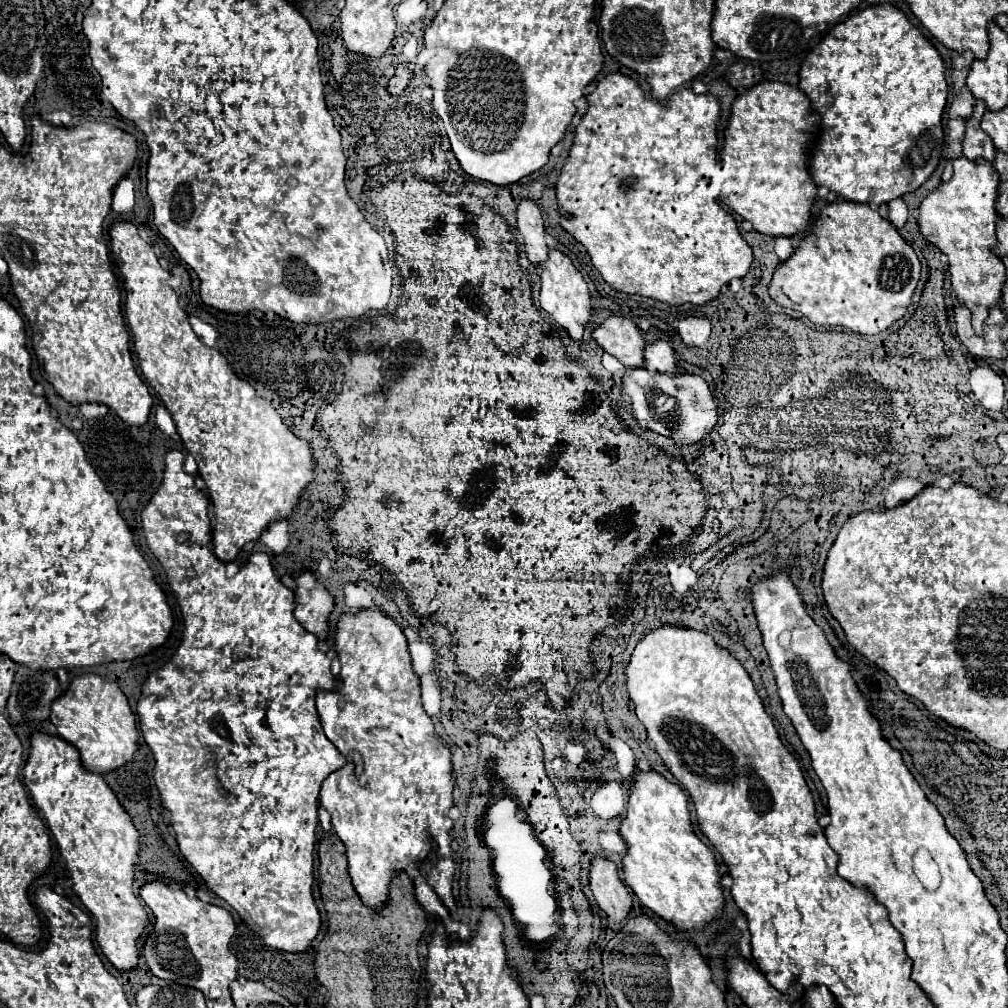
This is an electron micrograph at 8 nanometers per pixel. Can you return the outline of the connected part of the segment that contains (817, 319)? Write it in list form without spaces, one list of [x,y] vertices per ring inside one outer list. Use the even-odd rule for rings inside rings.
[[[835,201],[819,211],[813,231],[787,261],[779,263],[769,283],[769,295],[775,303],[803,313],[815,325],[841,325],[863,335],[877,335],[905,315],[919,281],[919,271],[921,263],[915,251],[877,209],[855,201]]]

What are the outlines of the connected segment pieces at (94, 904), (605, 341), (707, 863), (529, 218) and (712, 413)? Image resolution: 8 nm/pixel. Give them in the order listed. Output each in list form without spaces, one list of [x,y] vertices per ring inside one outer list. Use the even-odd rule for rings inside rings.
[[[33,733],[31,737],[31,755],[23,769],[25,785],[47,821],[57,847],[61,849],[61,857],[67,863],[69,875],[73,879],[73,891],[83,901],[83,905],[91,911],[97,921],[97,943],[103,955],[111,961],[111,965],[123,973],[129,973],[139,967],[139,939],[147,931],[149,915],[141,899],[133,893],[135,881],[135,865],[139,857],[139,833],[129,817],[129,813],[121,807],[115,793],[103,781],[101,775],[89,773],[79,759],[79,753],[73,745],[63,741],[61,737],[51,737],[45,733]]]
[[[611,315],[593,331],[593,337],[605,353],[617,357],[625,367],[643,367],[647,343],[631,319]]]
[[[637,771],[635,781],[629,787],[627,817],[621,821],[621,837],[629,849],[623,857],[625,883],[633,889],[639,901],[649,907],[663,921],[671,923],[677,931],[699,931],[719,919],[725,909],[721,873],[713,851],[693,833],[693,823],[687,807],[687,795],[675,783],[669,783],[655,771]]]
[[[523,199],[519,203],[519,207],[517,207],[517,227],[519,227],[519,233],[525,239],[529,261],[533,265],[541,265],[547,259],[549,247],[545,243],[545,225],[543,225],[541,211],[533,201]]]
[[[629,369],[623,377],[623,389],[633,401],[633,415],[639,421],[647,421],[649,429],[673,439],[677,447],[693,445],[705,441],[713,427],[717,425],[719,413],[715,399],[709,391],[709,385],[699,375],[681,373],[679,377],[671,377],[667,373],[651,373],[647,369]],[[657,397],[665,397],[673,403],[657,405]]]

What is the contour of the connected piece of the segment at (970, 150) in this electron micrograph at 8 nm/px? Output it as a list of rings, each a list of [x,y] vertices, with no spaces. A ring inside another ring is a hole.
[[[975,99],[975,107],[971,117],[965,121],[965,137],[963,137],[963,155],[967,159],[989,159],[993,161],[995,157],[995,147],[993,141],[989,139],[989,135],[979,127],[979,121],[983,117],[983,113],[987,111],[987,105],[981,99]]]

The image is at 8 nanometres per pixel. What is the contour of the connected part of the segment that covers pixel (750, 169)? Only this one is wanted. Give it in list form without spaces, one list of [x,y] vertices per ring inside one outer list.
[[[761,81],[739,95],[731,107],[725,127],[725,143],[721,149],[721,167],[727,177],[721,191],[721,201],[749,221],[757,233],[791,237],[799,231],[805,231],[809,225],[809,211],[817,195],[817,185],[807,173],[807,149],[815,139],[815,133],[811,131],[817,131],[819,123],[819,117],[809,113],[809,105],[809,99],[799,89],[779,81]]]

